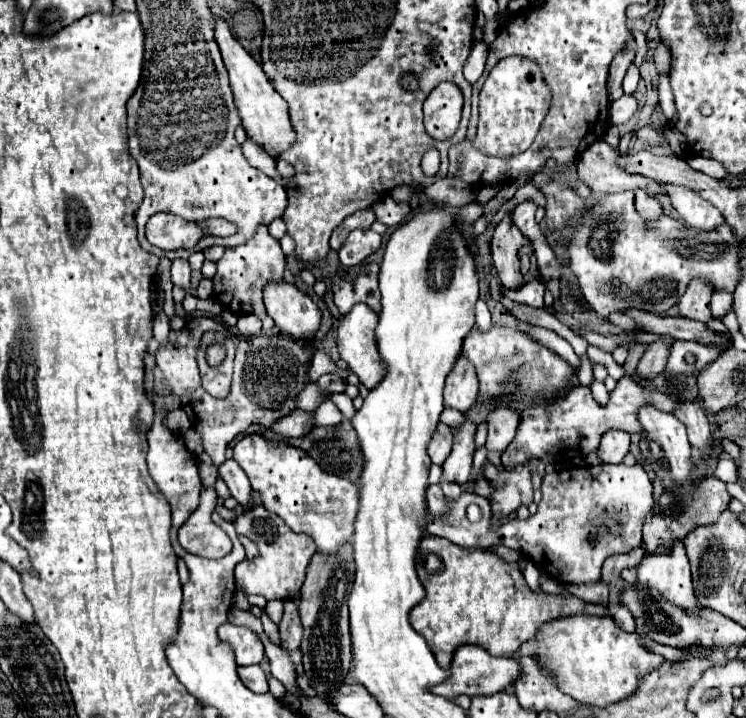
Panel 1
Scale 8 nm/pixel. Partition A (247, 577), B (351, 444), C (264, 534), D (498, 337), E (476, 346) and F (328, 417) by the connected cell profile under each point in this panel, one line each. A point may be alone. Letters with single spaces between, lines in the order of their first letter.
A C
B
D E
F

